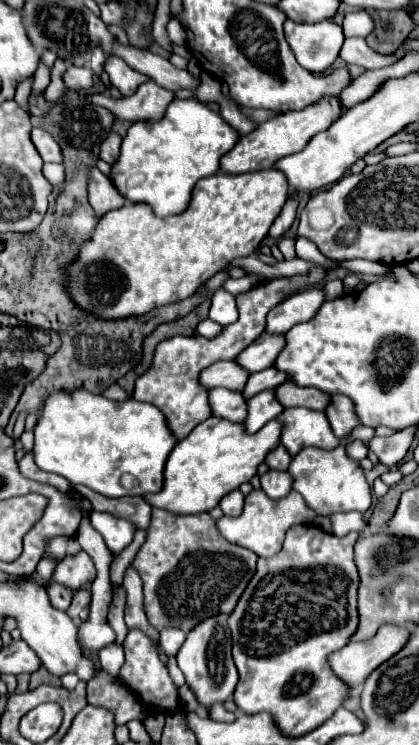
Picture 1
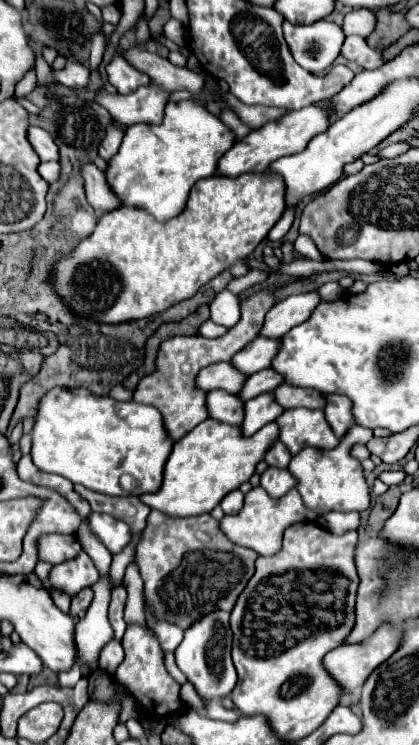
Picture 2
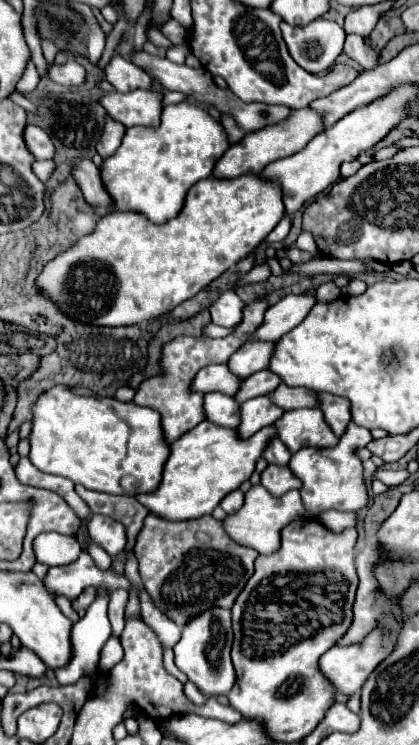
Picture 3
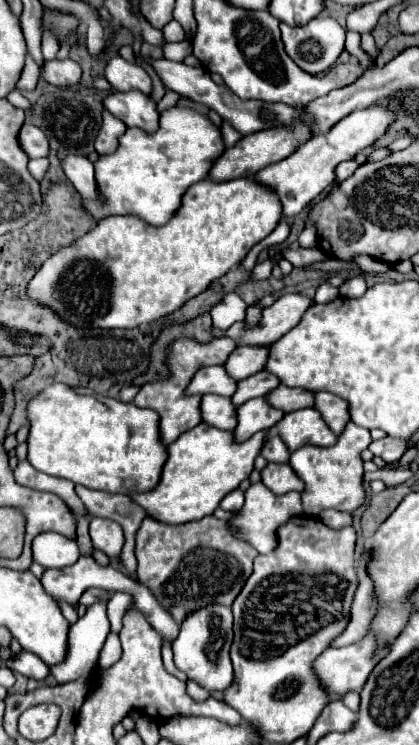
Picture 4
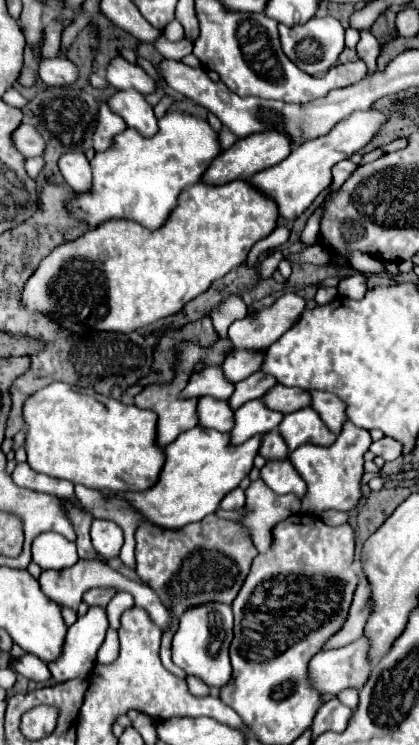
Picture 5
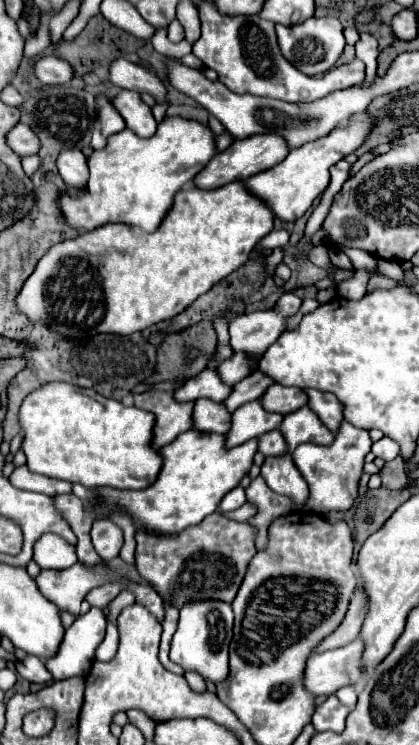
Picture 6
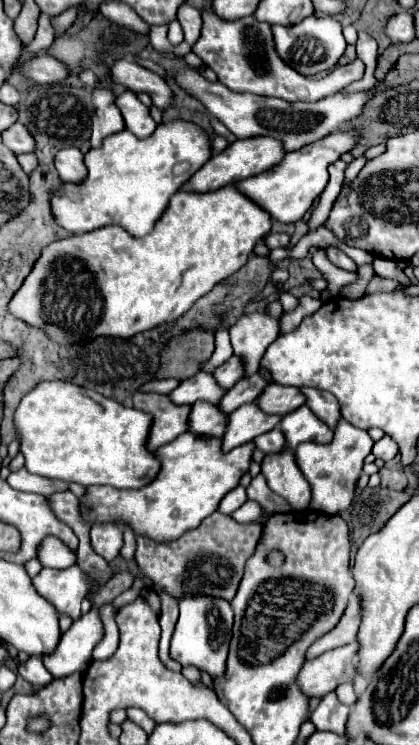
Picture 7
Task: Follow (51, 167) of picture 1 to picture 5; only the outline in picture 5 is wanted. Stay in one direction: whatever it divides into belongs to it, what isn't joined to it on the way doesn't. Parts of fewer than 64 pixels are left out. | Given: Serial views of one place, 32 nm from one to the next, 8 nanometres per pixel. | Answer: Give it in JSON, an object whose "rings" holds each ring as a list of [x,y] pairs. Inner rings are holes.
{"rings":[[[28,158],[28,160],[26,160],[26,172],[28,172],[32,178],[38,178],[40,172],[44,170],[44,166],[46,166],[44,158]]]}

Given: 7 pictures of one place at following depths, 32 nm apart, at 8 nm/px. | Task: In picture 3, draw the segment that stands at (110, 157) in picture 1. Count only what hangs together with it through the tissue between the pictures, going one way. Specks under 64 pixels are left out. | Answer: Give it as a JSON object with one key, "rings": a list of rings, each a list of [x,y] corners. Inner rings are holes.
{"rings":[[[108,116],[106,126],[104,126],[104,134],[102,134],[102,138],[100,138],[98,146],[96,146],[96,150],[98,150],[98,154],[102,158],[108,158],[108,156],[112,156],[118,150],[120,142],[122,142],[122,136],[124,136],[124,130],[126,128],[120,122],[116,122],[116,120],[112,120]]]}

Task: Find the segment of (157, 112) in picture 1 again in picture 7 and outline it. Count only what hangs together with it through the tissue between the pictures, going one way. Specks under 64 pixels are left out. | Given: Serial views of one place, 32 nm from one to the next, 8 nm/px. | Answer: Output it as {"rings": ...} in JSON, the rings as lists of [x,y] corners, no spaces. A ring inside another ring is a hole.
{"rings":[[[122,92],[118,98],[116,98],[116,106],[120,108],[122,116],[124,116],[124,122],[126,122],[126,128],[138,136],[138,138],[148,138],[152,136],[152,132],[156,130],[156,122],[152,120],[150,116],[150,110],[148,106],[144,106],[136,92]]]}

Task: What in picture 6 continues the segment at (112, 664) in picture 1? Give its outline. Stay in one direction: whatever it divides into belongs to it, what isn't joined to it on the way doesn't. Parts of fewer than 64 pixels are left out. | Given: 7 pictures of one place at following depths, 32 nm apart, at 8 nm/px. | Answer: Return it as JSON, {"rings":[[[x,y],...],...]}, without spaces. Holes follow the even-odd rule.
{"rings":[[[108,622],[108,628],[106,628],[106,638],[102,640],[100,648],[96,650],[96,660],[100,662],[108,662],[116,656],[116,650],[118,650],[118,628]]]}

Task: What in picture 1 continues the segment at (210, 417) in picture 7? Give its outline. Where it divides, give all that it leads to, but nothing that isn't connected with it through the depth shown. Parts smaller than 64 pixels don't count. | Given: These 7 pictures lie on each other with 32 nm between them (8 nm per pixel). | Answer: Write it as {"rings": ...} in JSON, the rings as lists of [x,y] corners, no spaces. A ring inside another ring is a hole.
{"rings":[[[212,388],[210,390],[210,406],[212,414],[218,418],[226,418],[230,422],[244,422],[246,416],[246,400],[242,392],[232,392],[228,388]]]}

